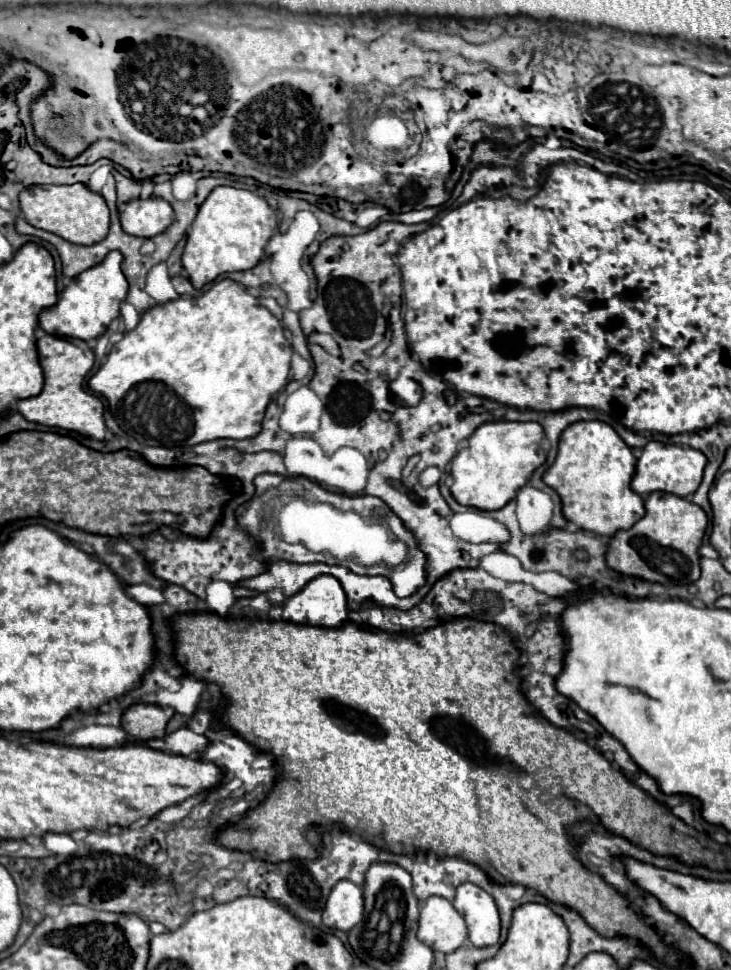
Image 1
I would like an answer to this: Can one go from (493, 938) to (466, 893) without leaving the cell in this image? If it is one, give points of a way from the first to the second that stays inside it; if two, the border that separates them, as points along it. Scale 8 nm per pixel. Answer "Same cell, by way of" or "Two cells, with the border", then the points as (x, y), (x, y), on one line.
Same cell, by way of (482, 917)

